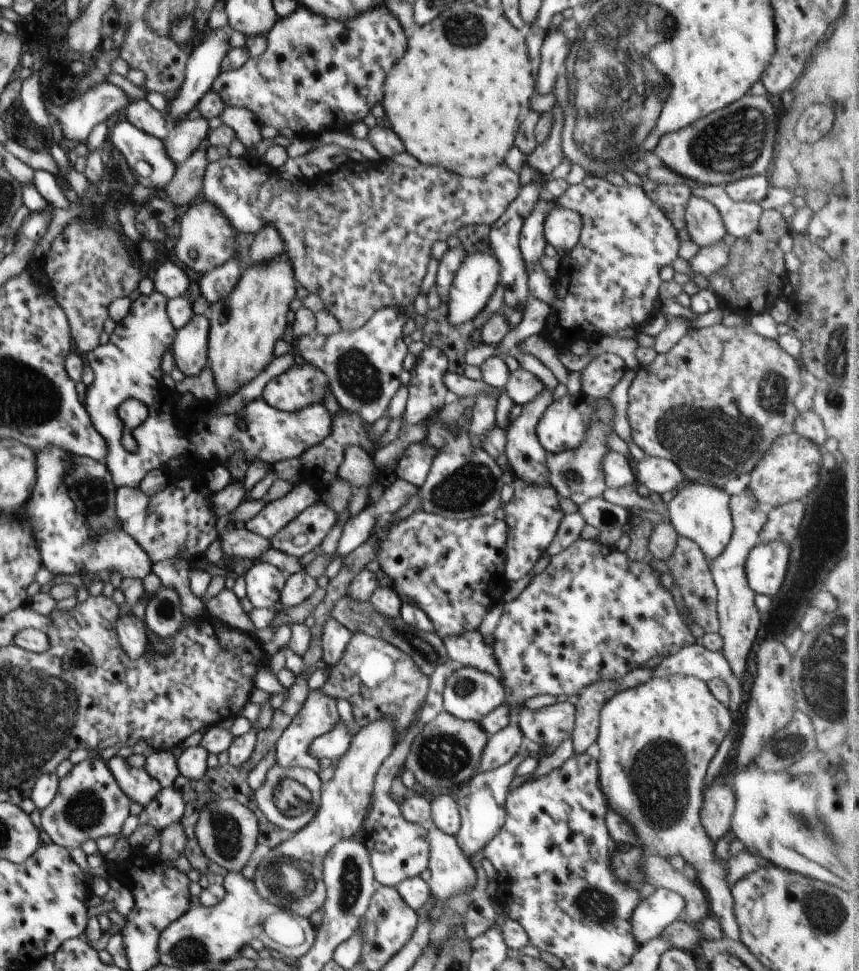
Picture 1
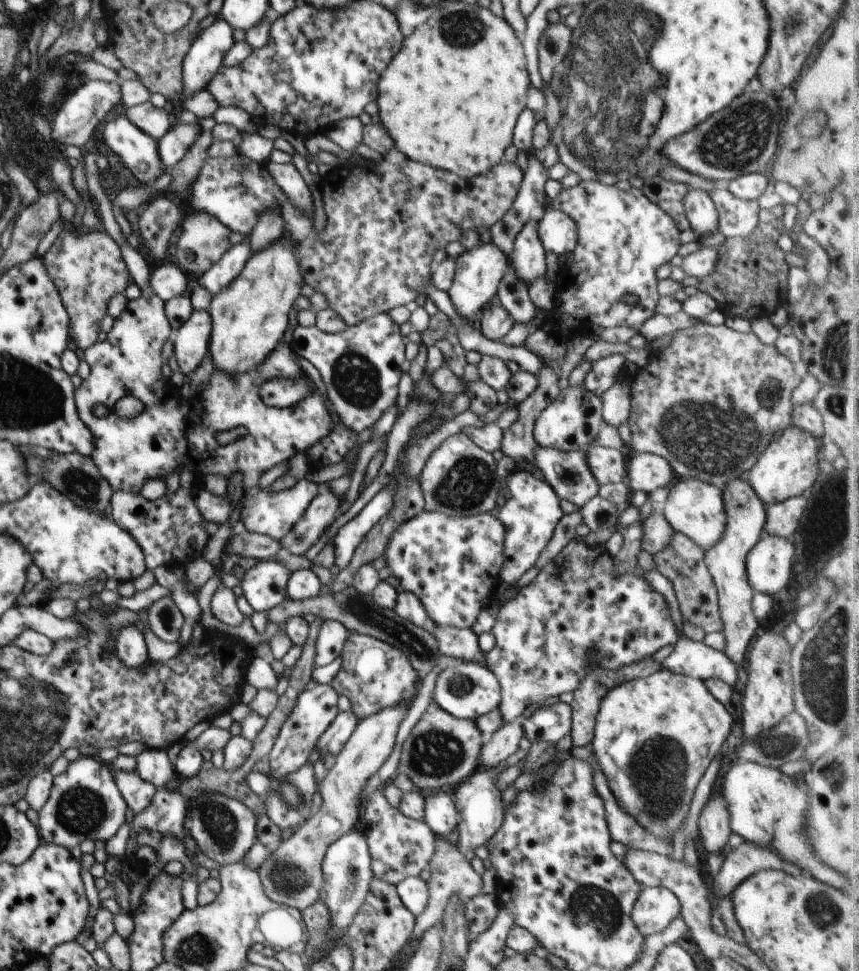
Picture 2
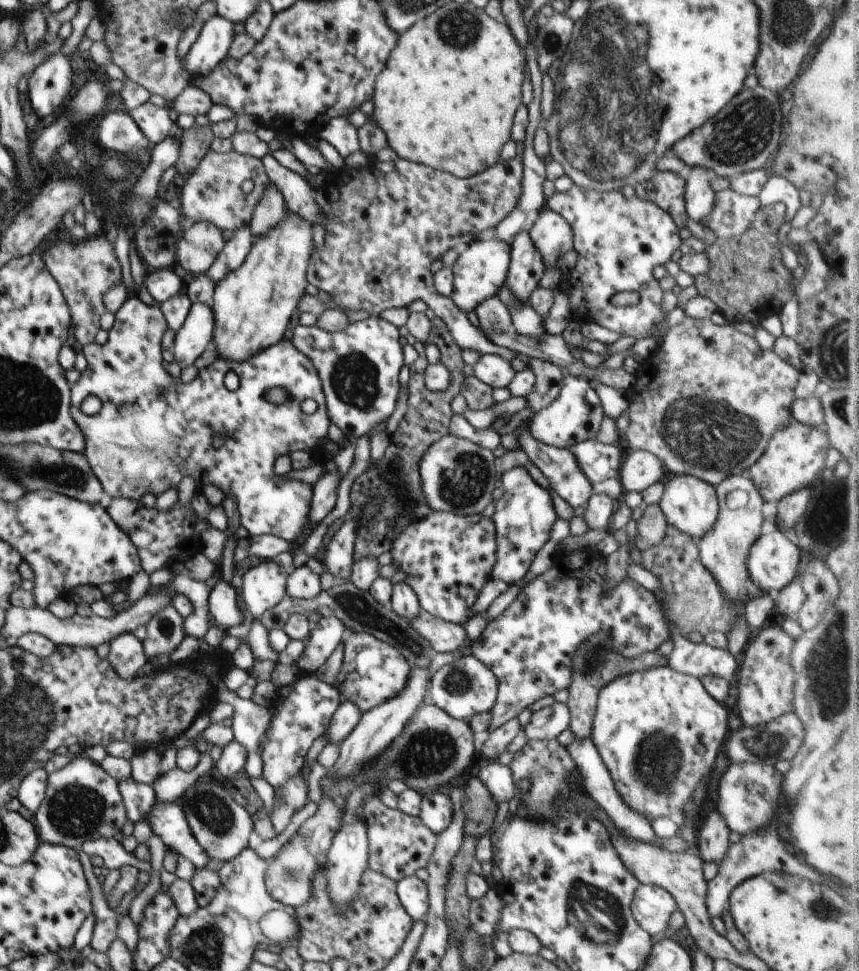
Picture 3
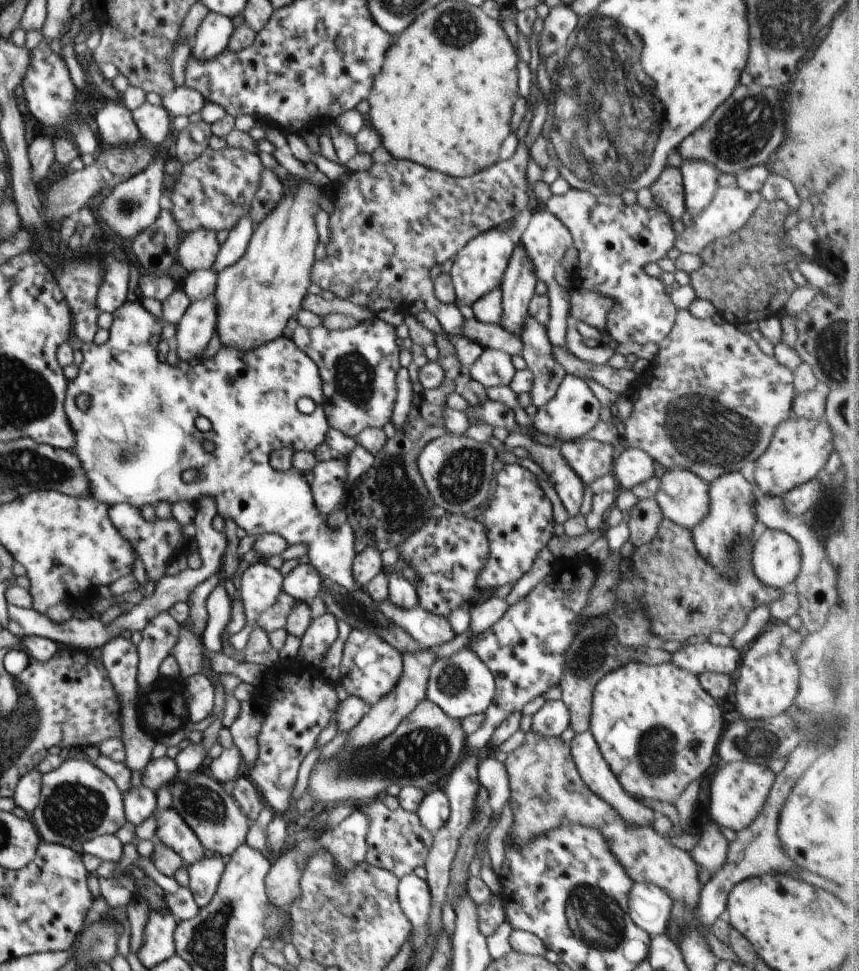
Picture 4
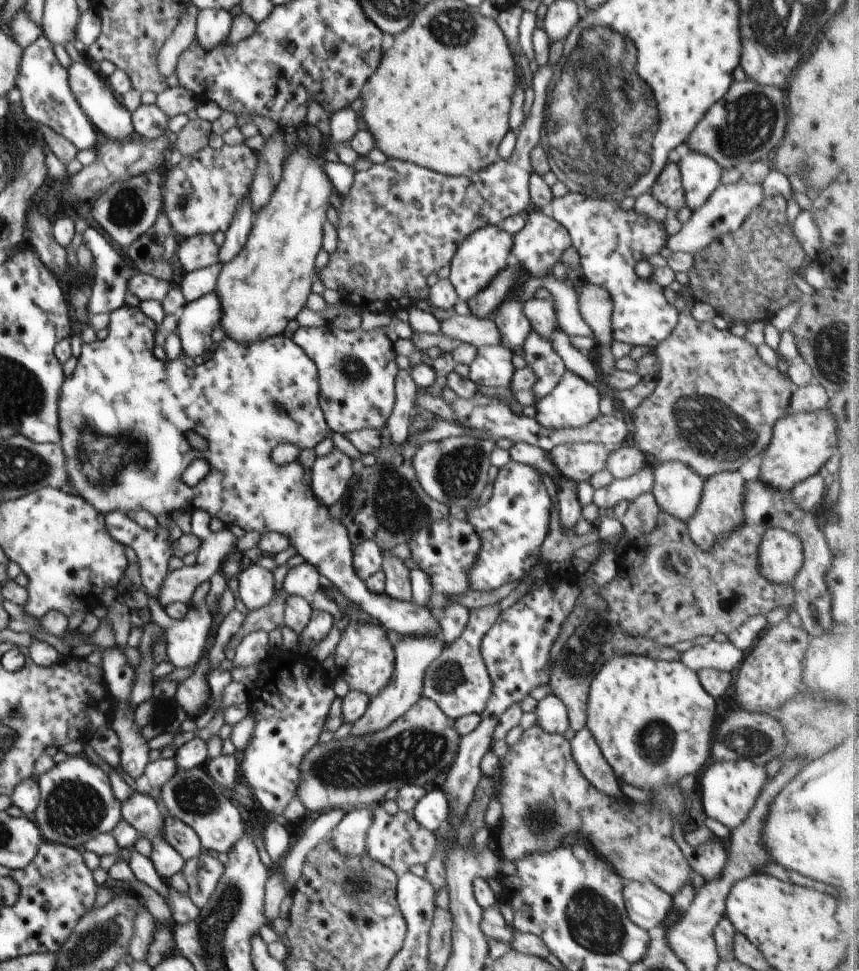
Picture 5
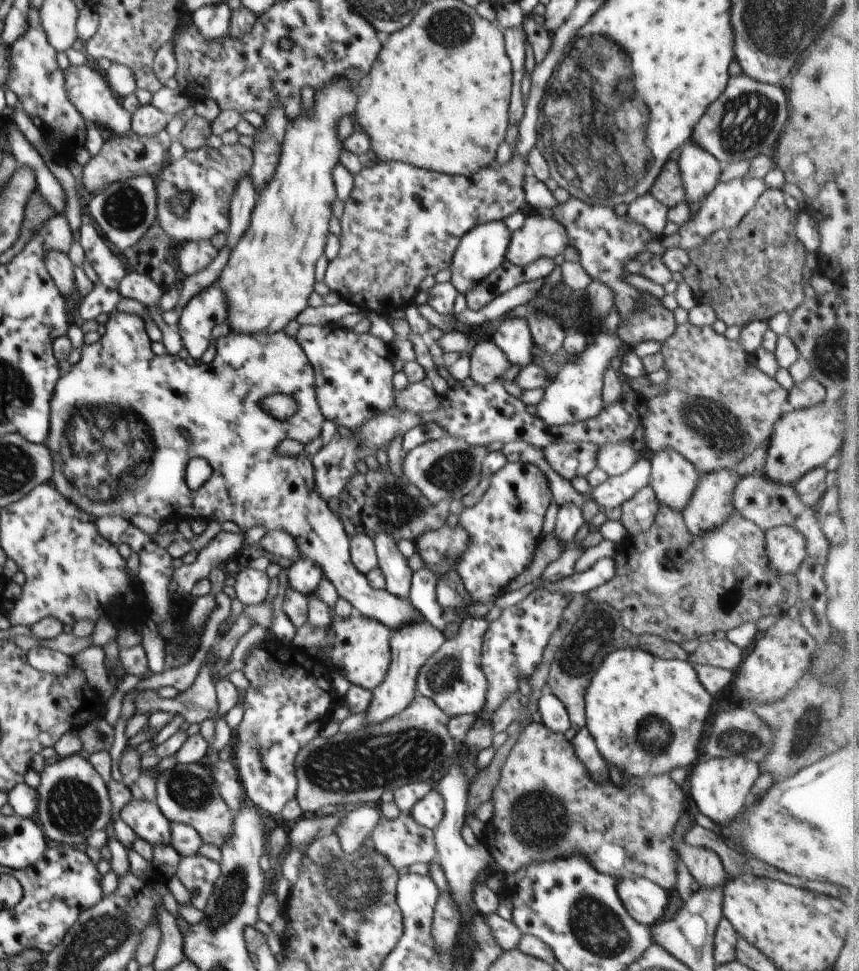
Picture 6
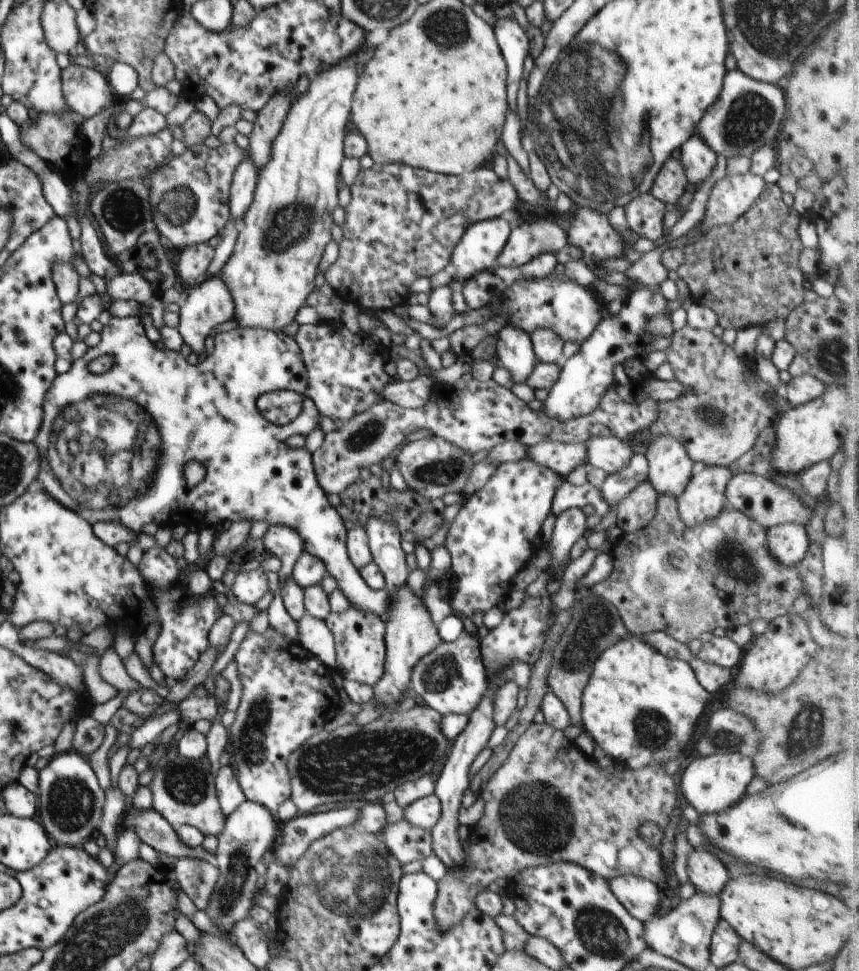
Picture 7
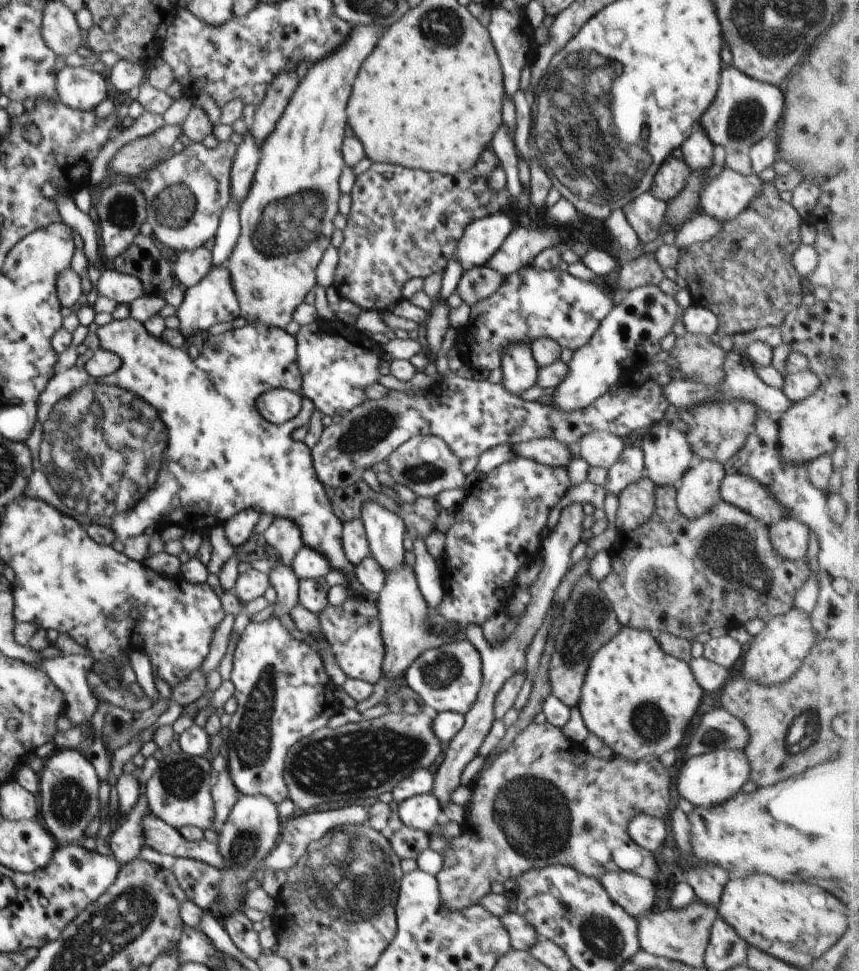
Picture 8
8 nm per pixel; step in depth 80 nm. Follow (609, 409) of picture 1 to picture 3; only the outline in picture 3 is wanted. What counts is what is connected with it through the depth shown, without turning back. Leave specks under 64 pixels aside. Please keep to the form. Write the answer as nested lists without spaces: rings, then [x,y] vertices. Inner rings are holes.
[[[524,422],[518,423],[519,434],[516,436],[521,449],[528,454],[529,459],[542,471],[542,474],[548,479],[552,490],[561,496],[570,506],[578,508],[586,505],[592,496],[593,484],[588,480],[584,471],[580,468],[574,453],[570,449],[561,449],[554,445],[547,445],[537,441],[528,430]]]

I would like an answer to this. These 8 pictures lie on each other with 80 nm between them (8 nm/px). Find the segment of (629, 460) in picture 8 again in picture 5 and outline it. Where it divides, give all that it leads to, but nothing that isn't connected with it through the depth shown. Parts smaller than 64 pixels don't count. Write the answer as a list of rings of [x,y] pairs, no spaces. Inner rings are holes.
[[[652,466],[644,467],[640,472],[627,479],[614,479],[608,486],[594,491],[593,503],[600,511],[616,506],[621,500],[630,503],[642,493],[652,492],[654,475]]]

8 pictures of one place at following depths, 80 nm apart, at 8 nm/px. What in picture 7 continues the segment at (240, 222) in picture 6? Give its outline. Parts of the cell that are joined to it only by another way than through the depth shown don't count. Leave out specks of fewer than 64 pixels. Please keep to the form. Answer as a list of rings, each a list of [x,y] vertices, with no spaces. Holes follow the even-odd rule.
[[[248,153],[248,156],[236,166],[234,177],[231,183],[229,195],[229,210],[231,218],[242,221],[246,210],[250,208],[254,200],[254,190],[258,184],[258,171],[254,166],[254,160]]]

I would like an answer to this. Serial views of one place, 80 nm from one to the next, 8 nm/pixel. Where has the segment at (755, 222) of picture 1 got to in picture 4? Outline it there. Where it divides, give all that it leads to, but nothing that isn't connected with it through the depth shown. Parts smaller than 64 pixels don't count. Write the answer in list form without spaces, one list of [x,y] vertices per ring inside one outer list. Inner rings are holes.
[[[737,184],[729,187],[720,187],[712,202],[703,210],[703,213],[693,219],[691,226],[684,232],[677,234],[675,246],[682,253],[699,255],[710,242],[716,239],[728,239],[736,234],[752,218],[754,211],[759,207],[762,200],[759,192],[746,192]]]

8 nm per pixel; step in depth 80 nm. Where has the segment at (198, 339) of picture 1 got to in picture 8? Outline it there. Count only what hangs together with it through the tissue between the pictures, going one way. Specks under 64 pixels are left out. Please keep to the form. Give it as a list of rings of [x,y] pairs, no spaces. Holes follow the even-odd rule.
[[[226,264],[223,266],[213,266],[213,268],[195,286],[185,290],[182,304],[177,309],[178,319],[180,319],[180,332],[188,337],[190,333],[208,332],[211,326],[222,322],[232,323],[240,317],[240,306],[232,287],[230,270]]]

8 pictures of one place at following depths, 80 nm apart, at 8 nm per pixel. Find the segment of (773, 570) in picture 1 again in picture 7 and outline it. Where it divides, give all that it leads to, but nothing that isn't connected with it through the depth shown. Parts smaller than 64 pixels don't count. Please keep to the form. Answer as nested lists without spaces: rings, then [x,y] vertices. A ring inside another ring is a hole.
[[[780,524],[767,529],[769,552],[785,566],[797,566],[808,553],[811,534],[802,524]]]

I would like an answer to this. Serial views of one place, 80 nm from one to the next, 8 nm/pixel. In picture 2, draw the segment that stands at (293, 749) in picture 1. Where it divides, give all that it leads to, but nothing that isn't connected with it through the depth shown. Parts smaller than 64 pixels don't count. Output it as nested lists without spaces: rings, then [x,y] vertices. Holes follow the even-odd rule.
[[[311,682],[297,699],[296,707],[286,723],[281,727],[276,743],[269,753],[267,762],[271,776],[284,781],[288,774],[293,774],[309,761],[319,737],[332,725],[340,713],[337,708],[339,695],[329,686]]]

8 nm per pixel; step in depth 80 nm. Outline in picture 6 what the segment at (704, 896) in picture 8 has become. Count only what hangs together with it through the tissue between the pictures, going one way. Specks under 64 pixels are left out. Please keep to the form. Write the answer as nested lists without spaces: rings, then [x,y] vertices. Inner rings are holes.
[[[686,840],[677,843],[677,853],[700,888],[724,884],[727,872],[719,854],[704,847],[693,847]]]

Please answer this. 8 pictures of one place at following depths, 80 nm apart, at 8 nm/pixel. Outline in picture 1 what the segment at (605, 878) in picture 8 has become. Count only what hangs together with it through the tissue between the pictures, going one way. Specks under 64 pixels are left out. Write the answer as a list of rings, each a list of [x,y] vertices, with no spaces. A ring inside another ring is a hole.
[[[656,888],[655,892],[640,902],[631,915],[632,934],[639,947],[662,935],[662,932],[682,918],[685,911],[684,898],[666,888]]]

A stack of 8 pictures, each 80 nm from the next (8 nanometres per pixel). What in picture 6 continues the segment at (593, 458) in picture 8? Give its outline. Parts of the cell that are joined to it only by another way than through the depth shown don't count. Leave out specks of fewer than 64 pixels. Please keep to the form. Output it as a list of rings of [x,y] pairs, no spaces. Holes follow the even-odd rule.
[[[631,442],[616,443],[600,447],[597,466],[610,477],[623,475],[640,458],[640,453],[633,450]]]

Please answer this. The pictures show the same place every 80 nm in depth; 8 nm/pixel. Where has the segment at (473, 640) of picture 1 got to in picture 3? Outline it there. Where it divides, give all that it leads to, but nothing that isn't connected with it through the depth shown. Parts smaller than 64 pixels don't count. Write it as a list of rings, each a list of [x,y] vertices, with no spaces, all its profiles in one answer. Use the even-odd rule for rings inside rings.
[[[423,615],[409,620],[409,623],[432,645],[437,653],[454,652],[454,650],[464,648],[467,655],[471,654],[472,641],[468,639],[468,634],[462,625]]]

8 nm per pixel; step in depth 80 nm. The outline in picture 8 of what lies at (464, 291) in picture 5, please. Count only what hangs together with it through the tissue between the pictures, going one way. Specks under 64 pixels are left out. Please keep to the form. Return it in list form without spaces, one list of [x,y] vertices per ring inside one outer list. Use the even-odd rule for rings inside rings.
[[[502,212],[470,222],[458,242],[456,260],[460,260],[464,271],[474,266],[485,266],[515,227]]]

